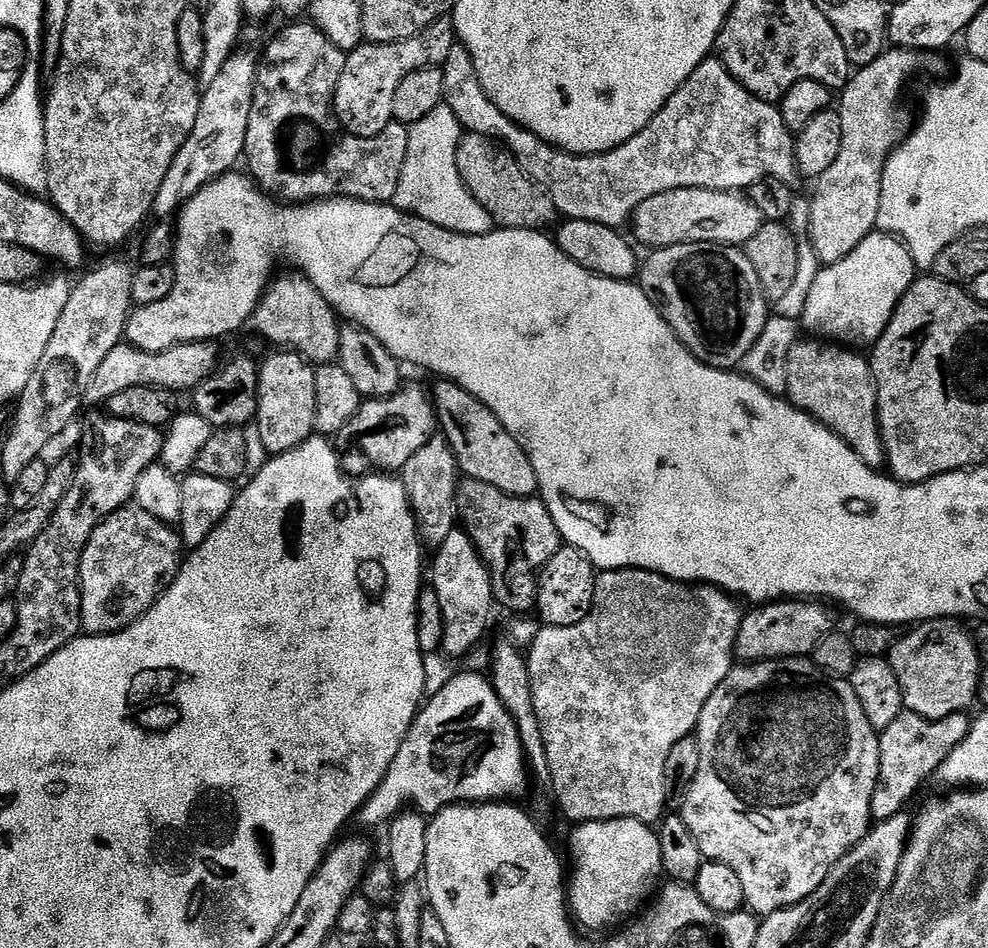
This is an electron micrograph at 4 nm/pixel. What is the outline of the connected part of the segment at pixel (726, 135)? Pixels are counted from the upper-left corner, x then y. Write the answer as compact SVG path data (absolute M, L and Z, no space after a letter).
M709 58L704 60L698 66L698 70L694 70L694 74L690 74L690 78L685 82L675 94L670 98L670 102L666 102L666 106L662 106L662 110L658 110L658 114L654 114L654 118L639 134L638 145L640 144L640 157L636 160L636 169L628 168L632 164L632 156L628 150L624 148L612 148L609 152L599 152L598 155L577 156L571 152L561 152L550 145L546 150L546 160L523 160L516 161L517 167L524 171L523 173L532 180L550 196L556 206L556 211L561 217L570 220L585 220L586 222L598 222L602 226L610 226L617 230L623 229L625 225L631 221L632 215L635 214L636 208L646 202L646 198L654 198L654 194L666 194L666 190L682 190L683 188L705 188L706 190L718 190L719 192L731 192L733 190L747 190L752 184L759 182L768 177L776 177L781 182L795 185L798 180L796 170L796 145L794 143L794 134L786 126L786 122L782 118L779 107L775 103L767 100L760 100L753 92L747 92L741 84L726 70L723 60L719 58Z

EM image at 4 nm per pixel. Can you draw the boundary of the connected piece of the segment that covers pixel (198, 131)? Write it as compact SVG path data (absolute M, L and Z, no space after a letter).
M236 50L222 66L218 78L208 88L203 89L194 130L190 130L174 162L170 162L166 178L162 178L162 186L158 186L158 194L152 203L153 217L175 217L185 202L198 194L198 190L202 190L202 186L226 172L233 171L237 167L236 163L241 163L246 146L246 130L250 122L250 106L254 98L257 63L255 55L252 57L248 52Z

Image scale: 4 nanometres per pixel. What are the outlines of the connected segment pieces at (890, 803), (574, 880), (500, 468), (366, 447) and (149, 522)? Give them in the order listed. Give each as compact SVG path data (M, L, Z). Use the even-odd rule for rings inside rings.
M903 711L890 726L879 733L880 738L880 773L874 786L872 799L872 818L879 822L889 820L905 811L908 799L946 762L946 758L966 738L972 728L972 720L963 712L947 716L941 720L927 720L910 711Z
M630 818L585 820L577 823L573 828L576 829L572 832L572 868L570 864L571 911L575 919L577 921L580 919L588 928L614 927L612 929L615 929L629 918L635 917L645 907L646 901L657 891L661 883L660 876L662 877L664 872L664 863L660 837L649 825Z
M463 393L461 397L458 402L461 410L453 414L454 424L446 429L447 435L452 439L451 446L461 473L469 480L486 482L502 490L507 496L535 497L538 492L538 474L534 474L534 466L526 450L522 450L510 430L502 426L499 418L481 400L474 399L468 393Z
M412 384L401 387L390 397L380 399L365 399L360 405L358 414L350 418L346 429L349 436L358 447L364 451L364 456L373 464L373 469L384 474L399 473L430 442L432 436L437 435L436 408L428 397L428 392L418 385Z
M140 507L119 508L114 514L110 514L105 520L101 520L100 525L94 530L94 534L90 534L90 542L86 542L84 553L80 559L80 622L83 631L97 636L111 636L124 628L128 628L134 621L142 619L150 610L150 606L154 606L154 602L158 602L160 595L176 581L176 575L180 572L180 566L185 559L186 549L184 541L180 539L179 531L171 523L160 521L153 514L147 513Z

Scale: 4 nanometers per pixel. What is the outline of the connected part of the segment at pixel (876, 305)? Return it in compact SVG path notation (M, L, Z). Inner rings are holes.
M873 230L852 253L846 254L840 261L821 267L814 286L810 289L802 324L812 331L809 333L828 342L835 342L841 346L871 346L884 333L892 317L892 311L917 279L918 269L903 240L886 232Z

